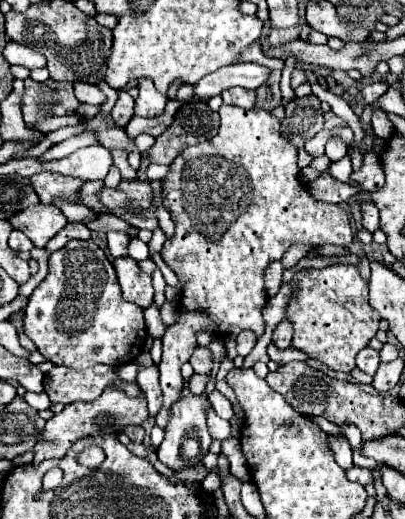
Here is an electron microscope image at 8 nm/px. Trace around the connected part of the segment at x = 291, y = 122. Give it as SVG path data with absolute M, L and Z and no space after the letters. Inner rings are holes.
M316 95L296 97L284 109L286 117L280 123L282 137L288 139L296 149L304 147L306 139L312 139L324 127L322 109Z

